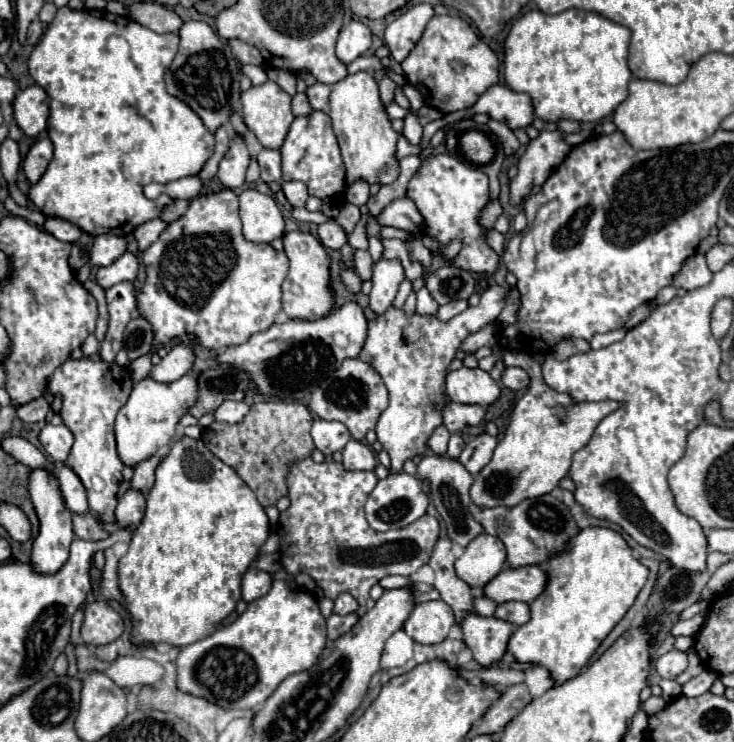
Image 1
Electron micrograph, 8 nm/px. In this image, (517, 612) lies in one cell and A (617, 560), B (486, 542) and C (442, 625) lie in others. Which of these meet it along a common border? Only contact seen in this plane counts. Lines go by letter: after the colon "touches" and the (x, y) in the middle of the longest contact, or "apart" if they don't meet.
A: touches (528, 619)
B: apart
C: apart

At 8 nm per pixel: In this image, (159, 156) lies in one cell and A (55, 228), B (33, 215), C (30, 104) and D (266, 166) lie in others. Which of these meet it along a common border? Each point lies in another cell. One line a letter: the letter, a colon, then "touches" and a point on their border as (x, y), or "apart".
A: touches (67, 221)
B: touches (38, 209)
C: touches (48, 103)
D: apart

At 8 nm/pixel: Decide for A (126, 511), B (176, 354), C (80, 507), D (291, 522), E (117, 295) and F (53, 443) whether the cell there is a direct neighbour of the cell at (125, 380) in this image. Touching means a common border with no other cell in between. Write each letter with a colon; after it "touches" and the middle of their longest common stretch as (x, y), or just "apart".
A: touches (114, 513)
B: apart
C: touches (81, 483)
D: apart
E: touches (105, 360)
F: touches (73, 440)

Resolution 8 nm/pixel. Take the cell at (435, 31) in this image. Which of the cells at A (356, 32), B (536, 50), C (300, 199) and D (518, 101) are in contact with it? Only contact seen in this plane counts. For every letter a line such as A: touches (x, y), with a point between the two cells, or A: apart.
A: apart
B: touches (501, 67)
C: apart
D: touches (484, 91)

